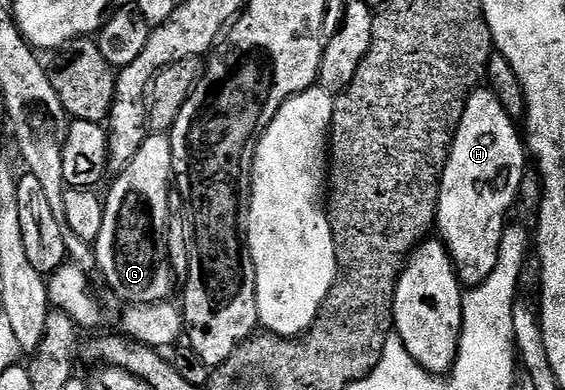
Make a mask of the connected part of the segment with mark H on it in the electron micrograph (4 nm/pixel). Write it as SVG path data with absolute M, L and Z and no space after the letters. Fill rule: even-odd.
M477 89L466 101L466 109L462 113L462 121L456 130L452 148L448 150L448 160L444 166L444 175L440 178L440 199L436 210L436 227L439 238L448 248L448 256L456 267L456 274L465 288L476 289L494 273L494 269L502 261L500 242L506 239L506 220L510 215L509 204L500 203L500 187L508 187L508 195L515 197L519 183L526 172L526 143L516 132L517 124L502 109L502 101L490 89Z

